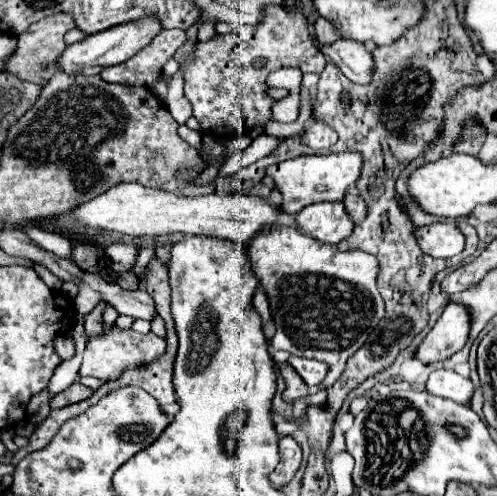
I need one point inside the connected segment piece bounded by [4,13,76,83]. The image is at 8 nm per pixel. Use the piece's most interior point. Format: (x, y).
(39, 46)

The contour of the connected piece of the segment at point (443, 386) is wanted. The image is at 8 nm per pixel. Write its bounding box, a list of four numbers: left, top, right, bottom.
[426,369,474,403]

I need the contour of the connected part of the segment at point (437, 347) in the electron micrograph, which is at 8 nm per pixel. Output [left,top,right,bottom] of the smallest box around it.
[414,303,470,363]

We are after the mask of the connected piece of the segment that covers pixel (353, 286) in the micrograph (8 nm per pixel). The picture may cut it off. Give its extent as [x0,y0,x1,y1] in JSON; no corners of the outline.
[246,225,384,387]

